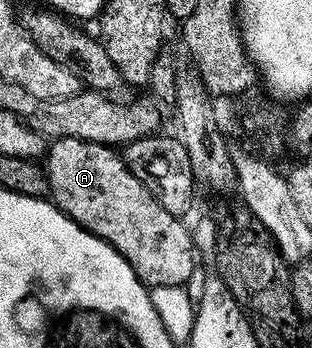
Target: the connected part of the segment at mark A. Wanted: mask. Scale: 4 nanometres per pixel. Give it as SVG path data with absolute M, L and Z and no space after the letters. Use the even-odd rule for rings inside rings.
M56 137L50 142L45 154L45 168L49 187L50 200L63 214L76 221L81 228L93 236L101 238L109 247L113 247L133 267L137 279L148 287L177 287L186 286L187 280L195 273L195 242L192 230L183 226L184 222L178 217L169 215L157 199L143 186L141 179L129 171L122 156L112 146L93 143L85 139L72 137Z

